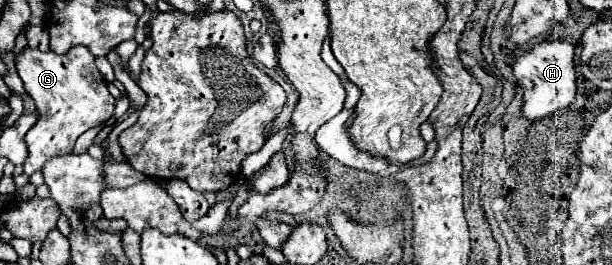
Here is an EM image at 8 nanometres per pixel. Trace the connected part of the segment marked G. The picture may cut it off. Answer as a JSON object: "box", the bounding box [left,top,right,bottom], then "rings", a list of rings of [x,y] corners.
{"box":[16,46,116,176],"rings":[[[82,46],[72,48],[64,56],[54,54],[52,50],[40,52],[24,48],[24,52],[16,58],[16,68],[26,92],[34,98],[36,110],[40,112],[38,122],[26,134],[28,158],[24,162],[24,172],[30,176],[36,170],[40,170],[44,162],[52,156],[70,154],[74,142],[82,132],[112,116],[116,100],[108,92],[104,76],[94,64],[94,56],[90,56],[88,48]]]}

